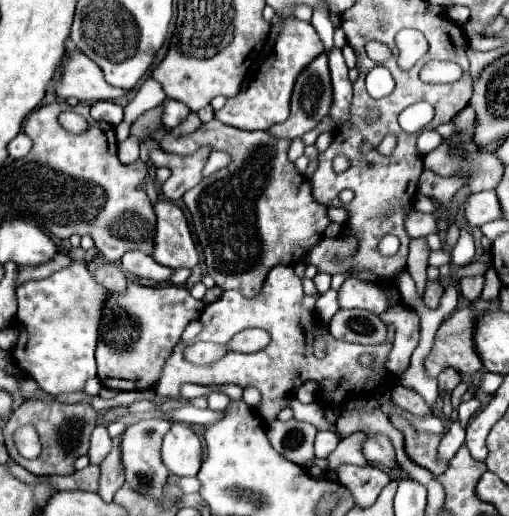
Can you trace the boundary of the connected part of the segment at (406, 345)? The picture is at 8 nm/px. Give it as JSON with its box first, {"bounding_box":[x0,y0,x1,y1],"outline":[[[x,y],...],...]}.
{"bounding_box":[381,304,419,376],"outline":[[[397,304],[397,308],[393,306],[383,312],[381,320],[395,326],[393,348],[387,356],[387,370],[395,376],[405,372],[405,366],[409,366],[409,358],[419,344],[419,316],[413,310]]]}

